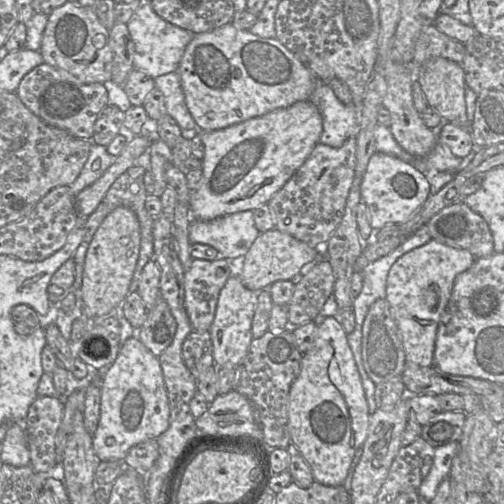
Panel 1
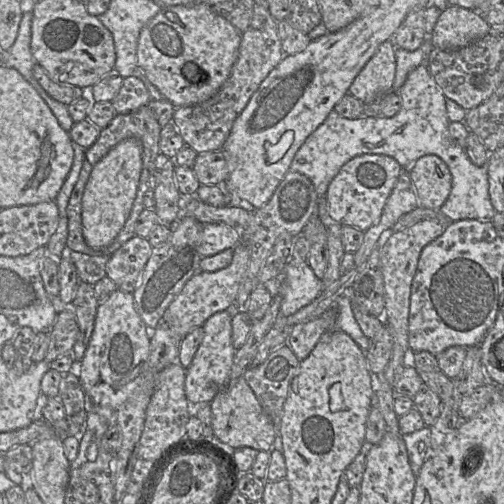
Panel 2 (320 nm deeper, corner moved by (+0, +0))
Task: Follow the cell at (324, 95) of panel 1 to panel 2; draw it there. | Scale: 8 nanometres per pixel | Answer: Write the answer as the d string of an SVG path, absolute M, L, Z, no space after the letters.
M425 64L414 68L397 92L401 108L393 117L369 117L348 119L332 110L325 121L312 132L296 152L290 171L299 172L310 179L319 198L325 196L328 186L344 164L363 154L381 154L395 159L409 171L417 159L425 155L438 156L451 174L451 191L439 208L451 221L476 219L490 221L497 213L488 193L487 164L474 165L464 148L451 138L445 100L442 90L429 73Z

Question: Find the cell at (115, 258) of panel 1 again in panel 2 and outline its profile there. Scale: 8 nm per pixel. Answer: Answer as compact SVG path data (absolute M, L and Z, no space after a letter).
M128 138L113 147L92 167L82 197L82 230L87 245L100 250L113 242L128 219L139 185L142 168L142 146L139 140Z

